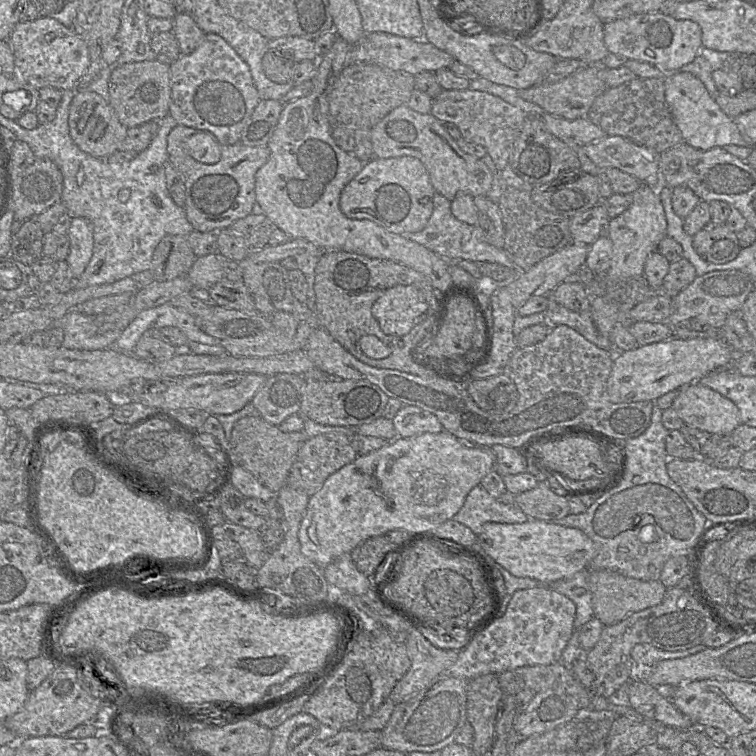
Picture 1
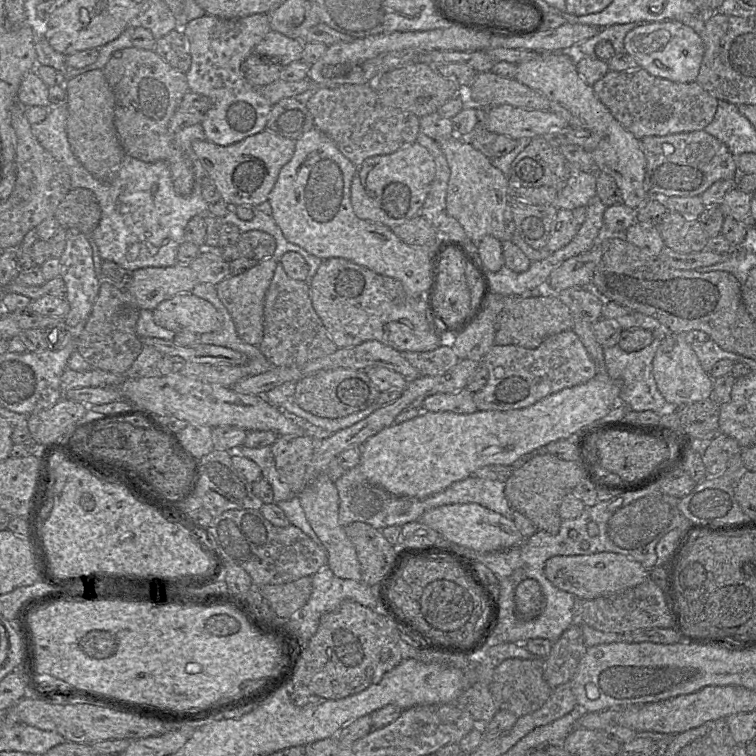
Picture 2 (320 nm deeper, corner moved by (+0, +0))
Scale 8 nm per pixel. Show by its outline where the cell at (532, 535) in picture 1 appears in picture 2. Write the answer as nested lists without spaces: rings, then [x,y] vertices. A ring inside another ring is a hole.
[[[476,503],[449,504],[431,508],[422,514],[418,522],[437,531],[450,543],[477,553],[509,549],[525,541],[513,520]]]

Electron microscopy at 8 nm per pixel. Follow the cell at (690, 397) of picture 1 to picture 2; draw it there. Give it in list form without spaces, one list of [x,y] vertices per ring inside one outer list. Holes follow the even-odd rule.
[[[667,333],[663,337],[653,360],[653,374],[658,390],[670,404],[682,405],[713,398],[714,379],[702,368],[684,334]]]

